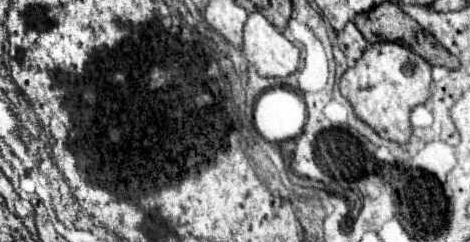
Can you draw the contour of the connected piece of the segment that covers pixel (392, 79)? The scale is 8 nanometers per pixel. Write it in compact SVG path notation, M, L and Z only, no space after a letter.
M376 42L362 54L354 68L344 72L340 78L340 92L352 104L354 114L374 128L380 138L406 144L412 136L410 114L414 106L424 104L430 96L430 70L430 64L406 46L394 42Z

